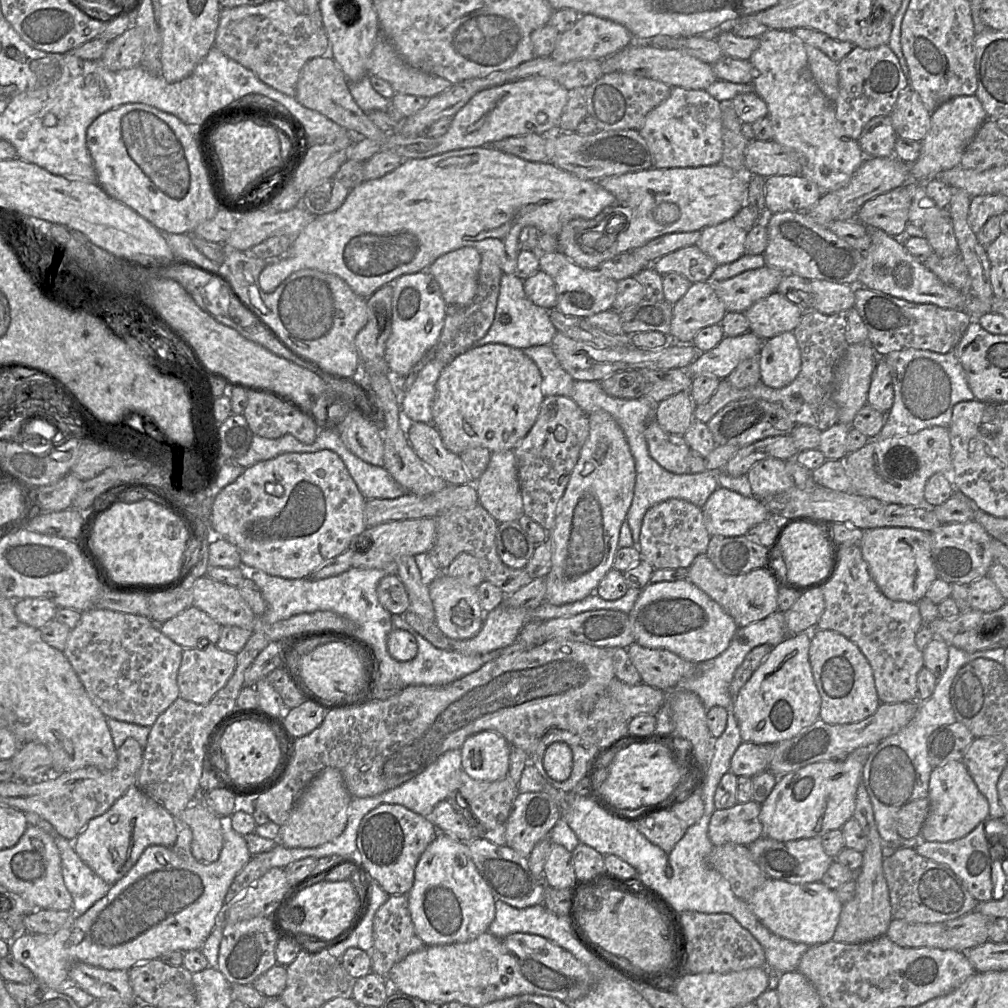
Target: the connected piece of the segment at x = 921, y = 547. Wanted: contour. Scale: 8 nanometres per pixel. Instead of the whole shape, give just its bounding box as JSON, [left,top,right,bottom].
[862,527,938,603]

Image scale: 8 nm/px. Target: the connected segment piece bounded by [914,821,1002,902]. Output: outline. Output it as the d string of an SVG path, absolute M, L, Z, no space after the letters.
M984 821L980 822L969 834L960 839L949 842L920 842L914 848L920 856L949 866L978 902L1002 898L993 898L990 893L992 859L990 845L985 834L985 823Z

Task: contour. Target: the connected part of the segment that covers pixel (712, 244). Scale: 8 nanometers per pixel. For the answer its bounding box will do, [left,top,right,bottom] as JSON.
[696,219,747,265]

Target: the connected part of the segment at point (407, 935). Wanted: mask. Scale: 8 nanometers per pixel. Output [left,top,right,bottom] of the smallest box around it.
[371,895,425,981]

